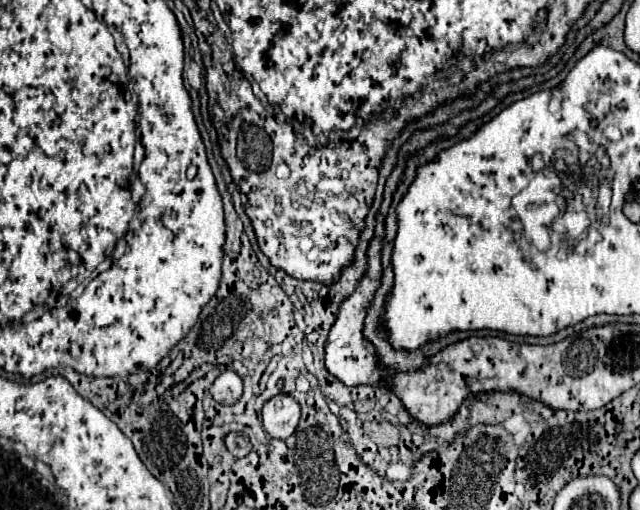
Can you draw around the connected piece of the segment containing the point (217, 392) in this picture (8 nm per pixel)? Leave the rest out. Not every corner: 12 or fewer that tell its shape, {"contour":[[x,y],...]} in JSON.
{"contour":[[233,371],[219,375],[211,395],[221,405],[235,405],[243,381]]}

